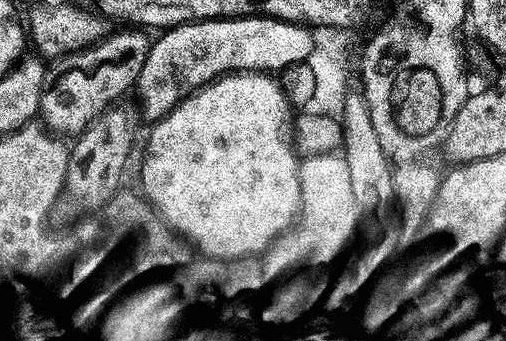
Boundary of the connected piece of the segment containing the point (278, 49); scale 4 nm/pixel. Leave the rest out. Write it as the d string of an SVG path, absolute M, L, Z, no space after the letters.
M224 16L222 20L198 20L182 24L176 28L166 29L154 37L149 54L145 58L145 66L141 66L137 93L137 108L142 119L147 122L159 120L191 93L233 72L265 72L279 74L282 68L301 65L310 58L314 48L311 37L312 29L294 20L278 20L273 16Z

